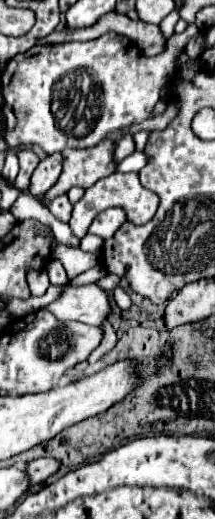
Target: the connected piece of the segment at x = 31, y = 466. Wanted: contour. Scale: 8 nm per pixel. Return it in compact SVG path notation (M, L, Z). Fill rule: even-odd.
M38 458L28 462L28 476L32 480L32 484L40 484L44 482L48 476L52 476L56 470L60 468L60 462L56 458Z

